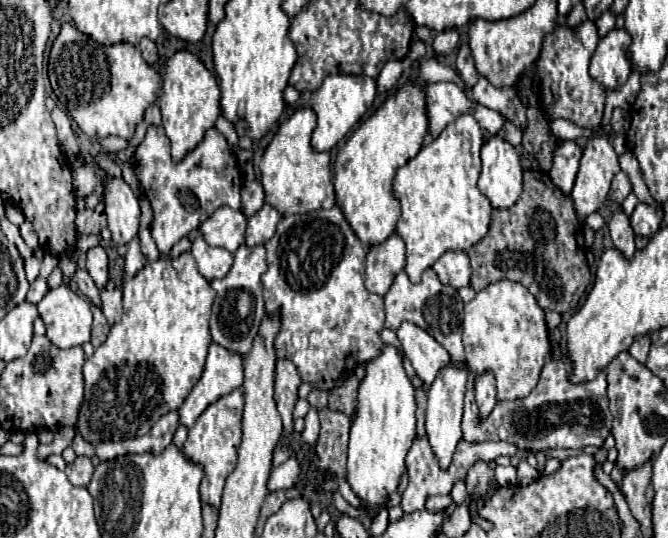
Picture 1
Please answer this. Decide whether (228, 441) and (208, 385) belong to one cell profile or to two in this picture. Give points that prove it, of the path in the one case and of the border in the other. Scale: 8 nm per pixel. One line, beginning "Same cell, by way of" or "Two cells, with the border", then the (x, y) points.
Two cells, with the border (188, 429), (193, 427), (197, 418), (213, 402), (217, 402), (219, 398), (241, 388)

